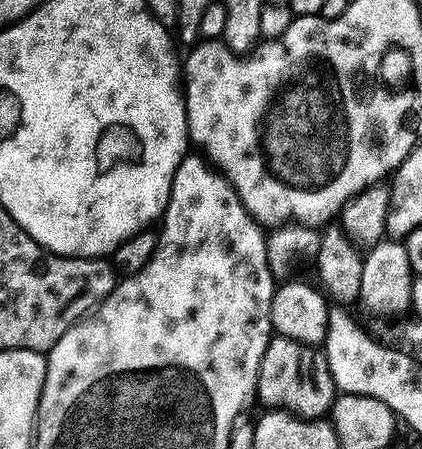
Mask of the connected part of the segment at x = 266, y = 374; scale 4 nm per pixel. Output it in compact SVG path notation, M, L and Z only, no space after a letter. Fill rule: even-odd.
M273 336L268 339L268 347L258 368L256 397L259 405L264 405L268 410L284 410L298 418L320 420L331 411L338 391L327 360L315 345Z

